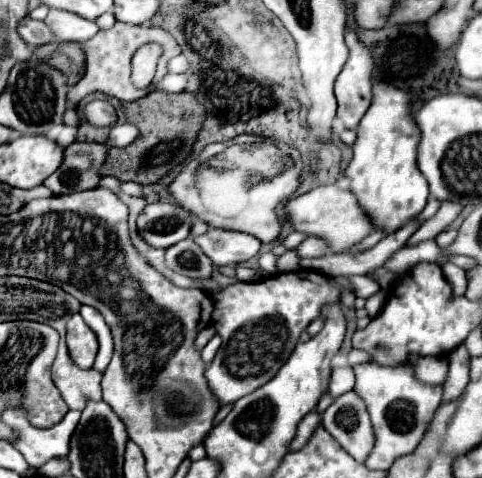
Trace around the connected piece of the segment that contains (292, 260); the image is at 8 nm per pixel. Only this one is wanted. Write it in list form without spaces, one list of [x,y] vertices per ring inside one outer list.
[[[287,251],[285,255],[279,257],[277,267],[279,267],[279,271],[295,271],[295,269],[299,269],[299,261],[301,261],[299,255],[293,255],[293,251]]]

